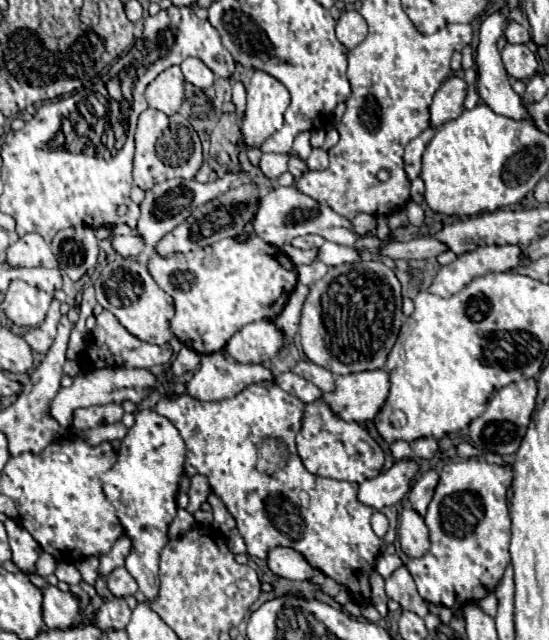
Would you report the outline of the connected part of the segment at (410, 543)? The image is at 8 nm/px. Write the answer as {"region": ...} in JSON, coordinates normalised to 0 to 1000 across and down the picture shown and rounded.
{"region":[[[736,792],[727,805],[725,841],[732,861],[743,870],[769,870],[783,858],[772,808],[750,792]]]}

